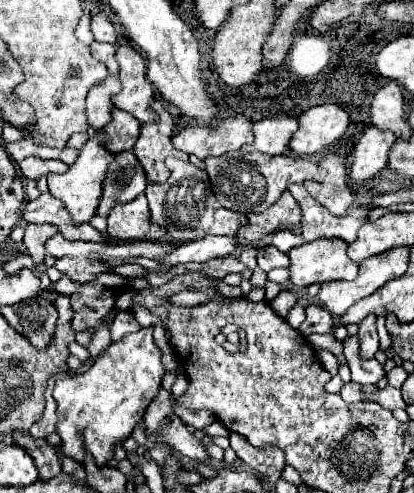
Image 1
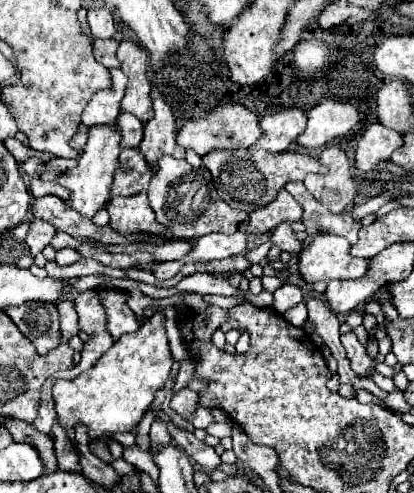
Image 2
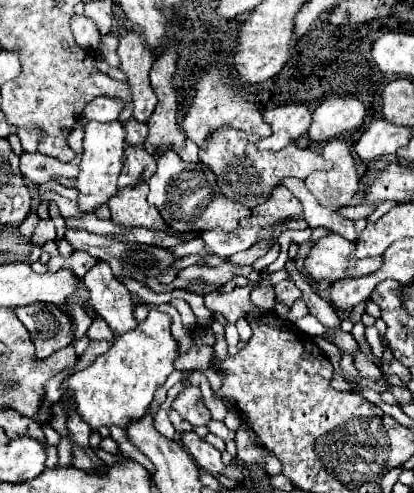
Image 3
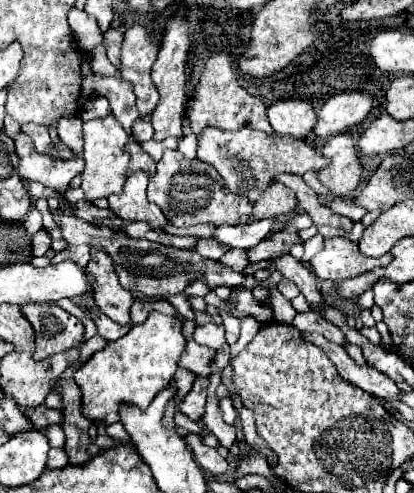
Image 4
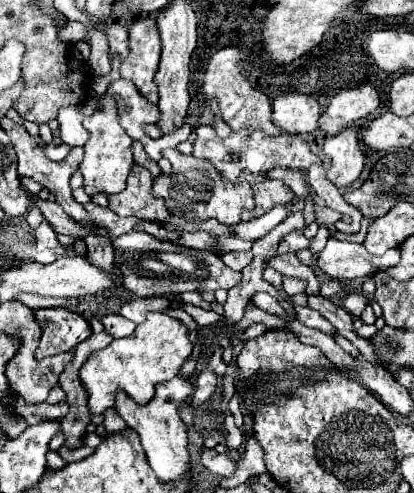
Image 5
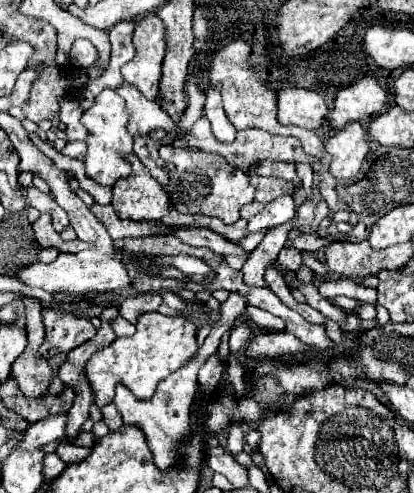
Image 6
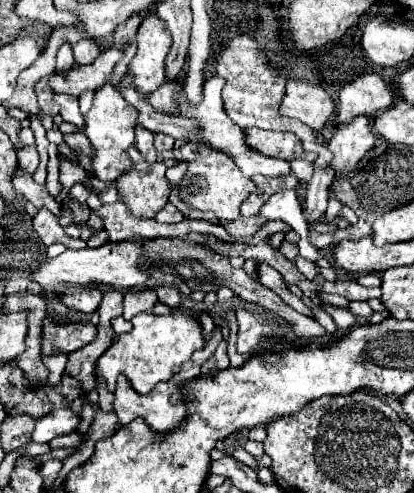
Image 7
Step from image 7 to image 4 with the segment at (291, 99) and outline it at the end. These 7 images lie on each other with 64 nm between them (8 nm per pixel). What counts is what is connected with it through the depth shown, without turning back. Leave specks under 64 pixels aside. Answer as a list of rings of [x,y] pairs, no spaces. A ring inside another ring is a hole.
[[[280,100],[266,110],[266,116],[280,136],[306,138],[316,124],[316,112],[306,100]]]

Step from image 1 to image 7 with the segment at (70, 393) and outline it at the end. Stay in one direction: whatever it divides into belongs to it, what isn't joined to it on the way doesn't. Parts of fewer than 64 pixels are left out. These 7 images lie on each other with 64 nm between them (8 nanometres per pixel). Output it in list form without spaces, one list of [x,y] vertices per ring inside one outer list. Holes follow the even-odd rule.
[[[172,310],[166,316],[142,312],[132,318],[134,330],[116,338],[116,342],[96,360],[96,378],[102,378],[110,392],[114,392],[118,374],[124,374],[138,394],[150,394],[158,382],[170,380],[180,364],[190,360],[194,350],[204,346],[202,328],[198,320],[186,310]]]

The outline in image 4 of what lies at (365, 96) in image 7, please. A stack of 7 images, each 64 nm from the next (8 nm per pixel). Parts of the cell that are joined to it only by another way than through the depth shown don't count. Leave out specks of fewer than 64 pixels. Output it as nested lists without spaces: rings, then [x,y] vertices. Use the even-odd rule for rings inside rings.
[[[340,92],[328,98],[318,110],[314,134],[330,138],[360,124],[372,110],[372,96],[362,92]]]

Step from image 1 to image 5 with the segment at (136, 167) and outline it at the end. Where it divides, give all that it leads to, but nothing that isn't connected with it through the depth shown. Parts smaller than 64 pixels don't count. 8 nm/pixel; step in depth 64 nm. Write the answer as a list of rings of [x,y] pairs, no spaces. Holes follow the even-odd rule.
[[[132,142],[130,148],[132,148],[132,152],[134,152],[134,164],[148,168],[152,176],[158,176],[158,174],[160,174],[160,166],[158,166],[154,160],[148,158],[148,154],[142,150],[142,144],[140,144],[140,142]]]

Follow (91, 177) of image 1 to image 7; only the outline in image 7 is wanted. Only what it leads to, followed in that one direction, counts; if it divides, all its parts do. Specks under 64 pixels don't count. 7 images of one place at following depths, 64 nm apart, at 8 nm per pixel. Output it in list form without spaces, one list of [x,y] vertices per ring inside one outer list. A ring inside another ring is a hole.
[[[104,84],[94,94],[94,104],[90,112],[84,116],[86,122],[86,138],[92,146],[92,174],[100,182],[114,182],[118,176],[128,172],[132,168],[132,162],[128,158],[128,148],[134,146],[134,122],[138,118],[138,112],[122,98],[122,94],[112,88],[110,84]]]

